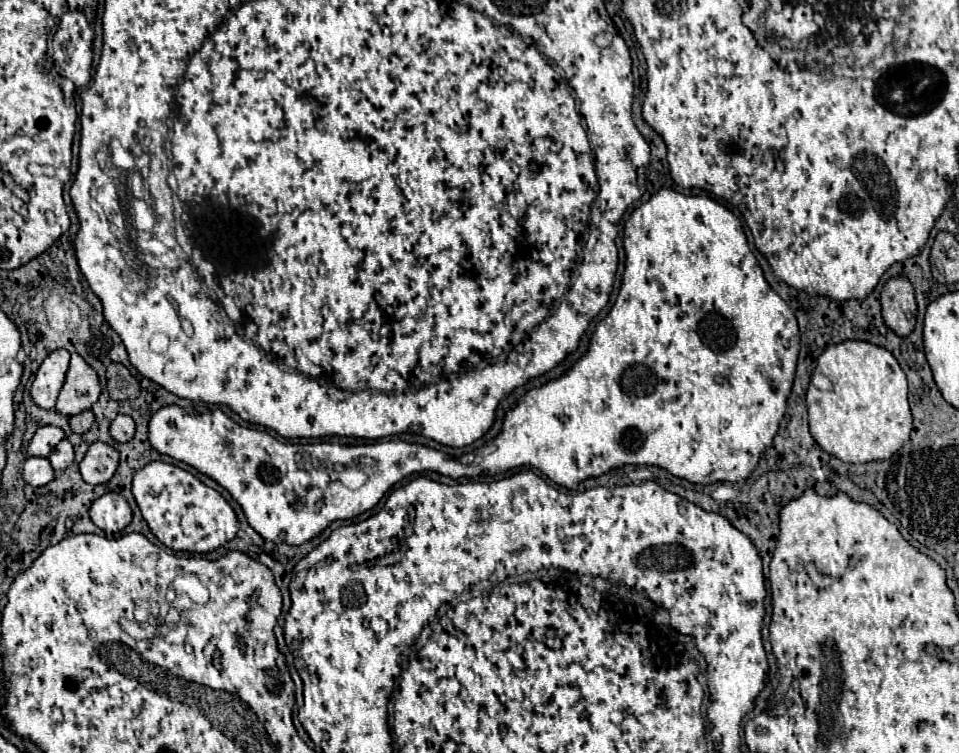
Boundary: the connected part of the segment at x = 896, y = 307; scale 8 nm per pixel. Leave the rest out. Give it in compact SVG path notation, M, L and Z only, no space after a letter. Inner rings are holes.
M905 277L889 279L881 293L885 325L899 337L907 337L915 329L917 303L913 285Z

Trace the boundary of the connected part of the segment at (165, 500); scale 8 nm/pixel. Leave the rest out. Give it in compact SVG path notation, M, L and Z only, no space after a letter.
M153 461L133 475L133 497L147 521L151 533L173 551L209 553L237 535L237 517L231 505L211 487L203 485L189 471Z

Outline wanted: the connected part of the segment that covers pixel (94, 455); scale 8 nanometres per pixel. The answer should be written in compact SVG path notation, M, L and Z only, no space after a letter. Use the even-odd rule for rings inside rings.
M97 441L85 453L79 471L85 483L99 485L99 483L107 483L113 477L117 465L119 465L119 453L111 445Z

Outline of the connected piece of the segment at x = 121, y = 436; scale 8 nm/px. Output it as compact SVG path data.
M117 415L117 419L113 419L113 423L109 427L109 435L117 443L131 441L133 435L135 435L135 421L129 415Z

